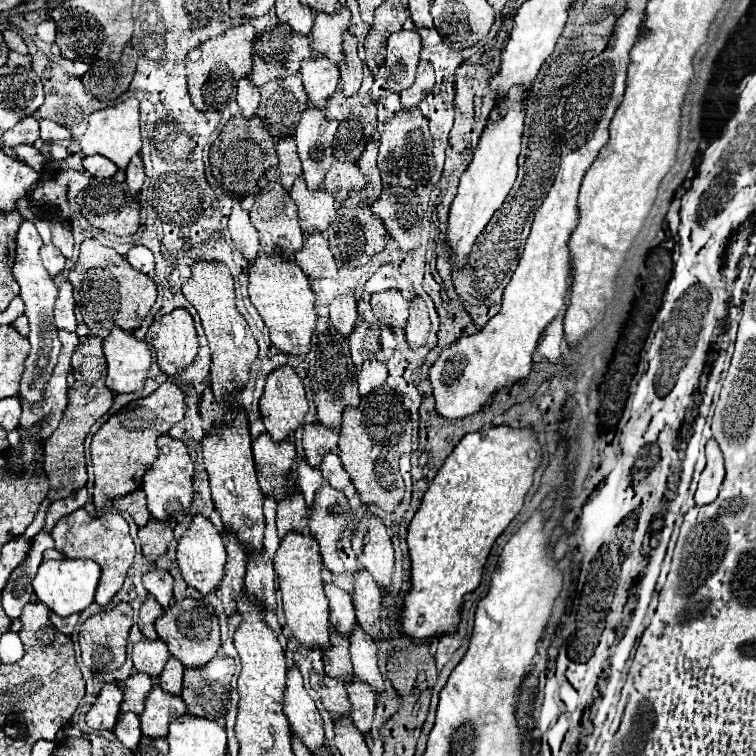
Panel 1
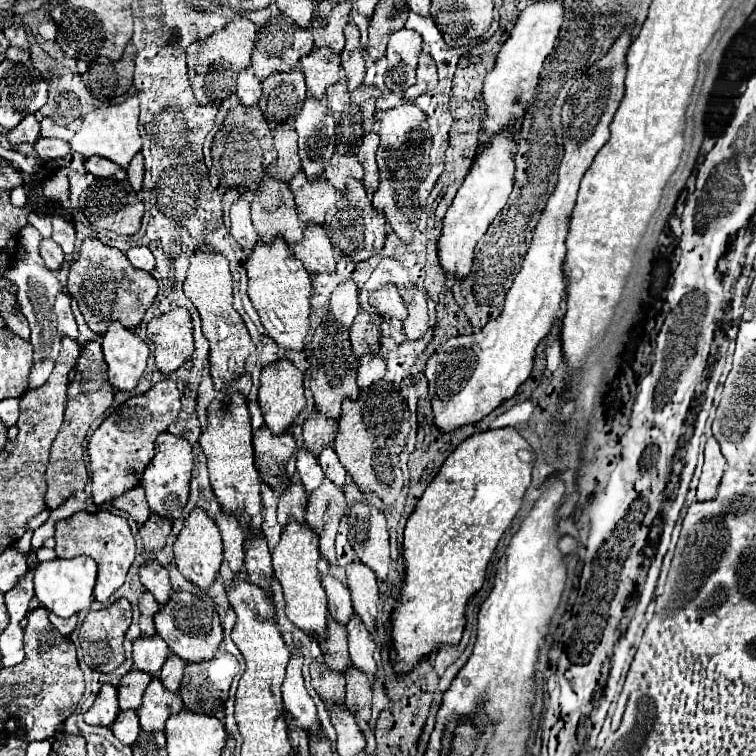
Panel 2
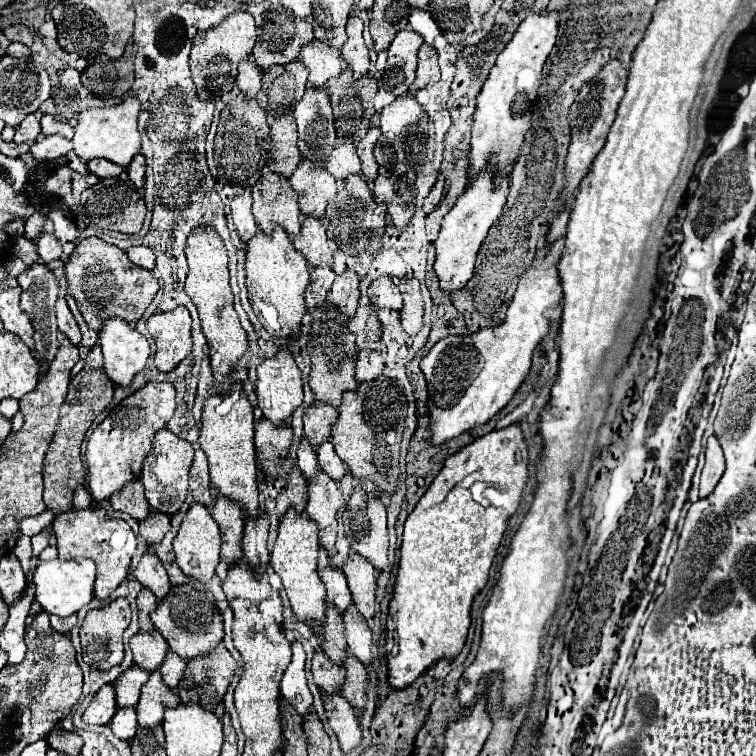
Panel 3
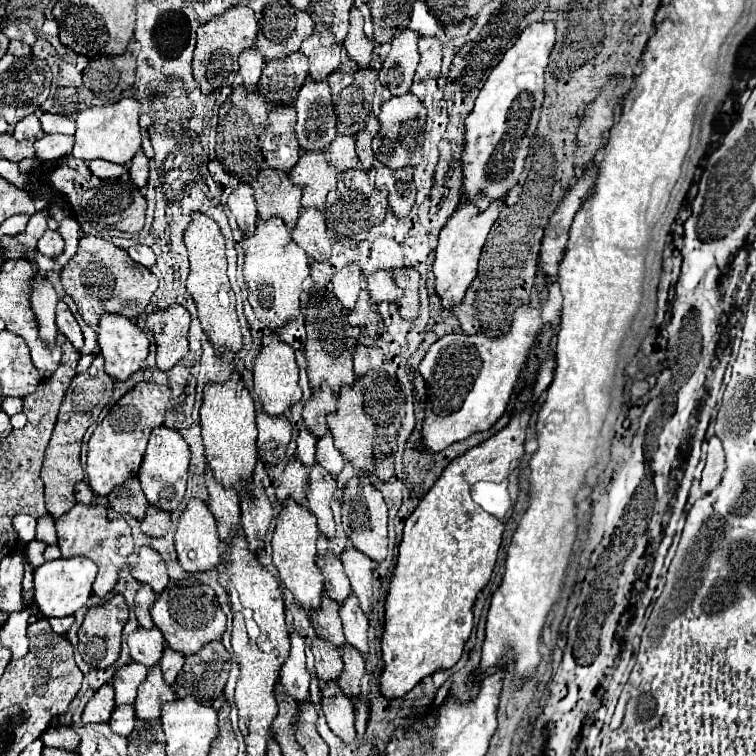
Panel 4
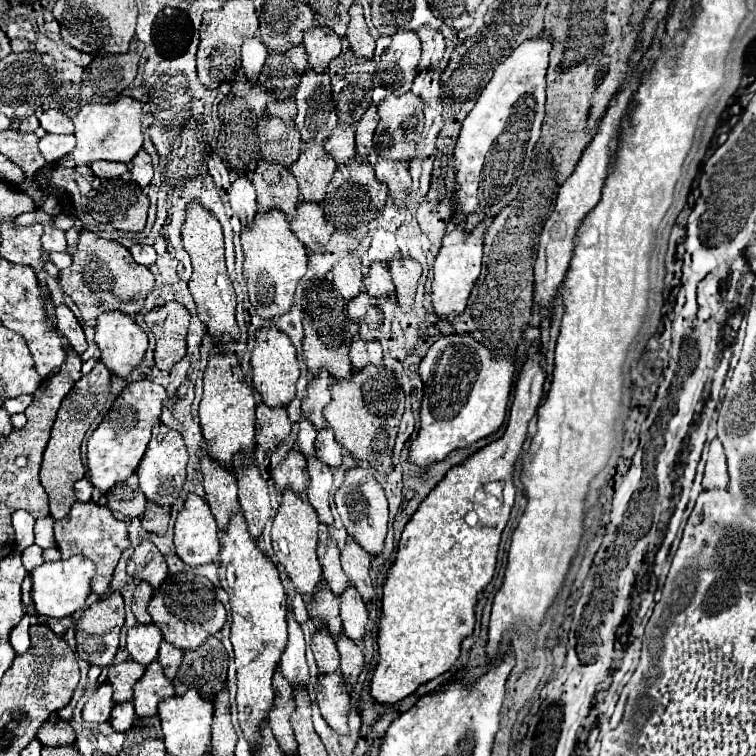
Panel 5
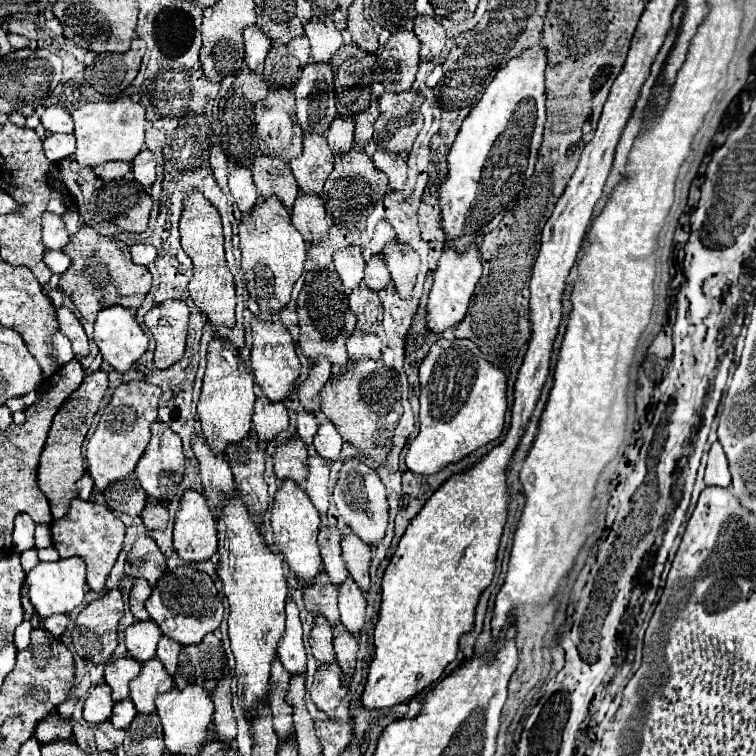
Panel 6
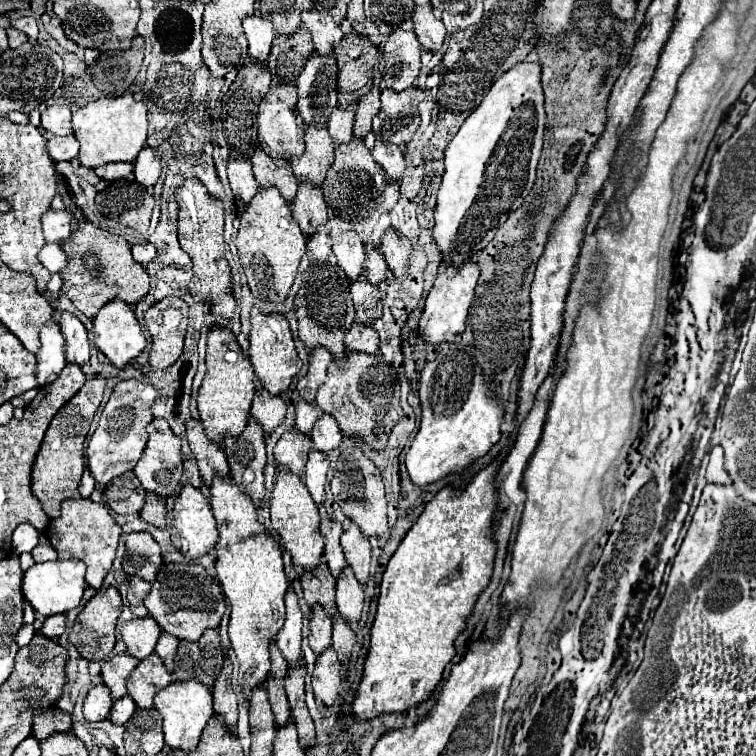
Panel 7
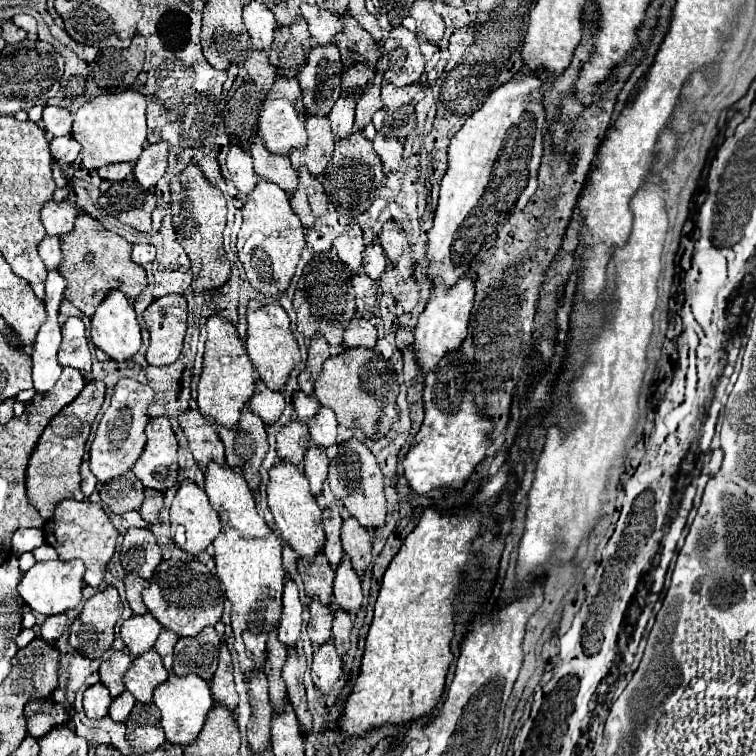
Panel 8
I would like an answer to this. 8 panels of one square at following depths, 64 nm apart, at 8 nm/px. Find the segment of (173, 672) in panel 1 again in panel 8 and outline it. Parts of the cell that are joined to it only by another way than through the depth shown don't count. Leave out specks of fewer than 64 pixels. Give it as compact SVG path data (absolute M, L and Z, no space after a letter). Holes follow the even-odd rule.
M162 628L156 644L154 644L154 650L162 656L164 660L164 668L166 670L172 670L172 650L174 650L174 644L178 640L178 634L168 630L168 628Z

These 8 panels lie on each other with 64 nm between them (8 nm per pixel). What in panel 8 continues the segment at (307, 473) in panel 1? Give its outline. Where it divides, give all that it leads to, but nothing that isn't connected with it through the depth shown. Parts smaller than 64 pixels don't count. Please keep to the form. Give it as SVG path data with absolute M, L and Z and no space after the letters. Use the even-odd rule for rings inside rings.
M296 392L294 396L294 410L296 410L296 418L302 422L308 422L320 408L320 402L316 402L314 394L300 394Z

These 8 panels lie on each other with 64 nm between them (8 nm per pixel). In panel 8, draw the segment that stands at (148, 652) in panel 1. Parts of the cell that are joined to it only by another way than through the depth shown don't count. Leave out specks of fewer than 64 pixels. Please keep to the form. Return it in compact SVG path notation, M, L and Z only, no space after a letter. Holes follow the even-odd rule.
M132 614L128 620L122 622L120 626L120 636L124 644L130 648L134 656L140 656L154 648L154 642L160 634L162 626L160 622L150 614Z

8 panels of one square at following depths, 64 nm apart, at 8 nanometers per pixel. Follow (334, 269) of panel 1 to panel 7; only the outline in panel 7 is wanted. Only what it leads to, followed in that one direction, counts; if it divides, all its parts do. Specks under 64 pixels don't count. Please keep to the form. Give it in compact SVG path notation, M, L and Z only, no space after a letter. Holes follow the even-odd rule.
M300 182L298 194L292 202L292 216L300 224L302 232L306 236L312 236L318 228L318 224L324 224L328 220L326 216L326 202L322 196L320 186L312 186L310 182Z

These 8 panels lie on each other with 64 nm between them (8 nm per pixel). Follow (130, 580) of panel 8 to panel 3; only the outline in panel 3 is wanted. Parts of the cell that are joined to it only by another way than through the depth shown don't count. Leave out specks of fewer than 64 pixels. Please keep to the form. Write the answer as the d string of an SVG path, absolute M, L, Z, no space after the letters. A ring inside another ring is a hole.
M142 588L140 594L138 594L138 598L136 598L136 604L138 604L138 622L140 622L140 628L144 632L152 632L154 630L154 624L150 620L150 612L158 606L156 596L152 594L152 590Z

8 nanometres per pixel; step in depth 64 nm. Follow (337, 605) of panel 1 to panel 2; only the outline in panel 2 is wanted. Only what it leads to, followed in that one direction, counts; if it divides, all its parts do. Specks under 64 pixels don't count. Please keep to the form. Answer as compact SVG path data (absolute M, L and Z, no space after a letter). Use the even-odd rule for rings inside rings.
M330 574L322 576L322 586L324 586L326 594L328 594L328 610L330 610L330 614L336 616L338 622L346 624L350 620L352 612L354 612L348 586L342 580L338 580L338 578L330 576Z

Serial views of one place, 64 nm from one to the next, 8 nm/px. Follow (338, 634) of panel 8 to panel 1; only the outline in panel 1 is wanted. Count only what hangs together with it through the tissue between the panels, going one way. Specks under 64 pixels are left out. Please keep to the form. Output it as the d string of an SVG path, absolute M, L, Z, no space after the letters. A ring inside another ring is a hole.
M354 678L352 682L346 684L348 690L348 700L350 700L350 718L354 720L356 728L362 734L370 732L372 726L372 716L374 716L374 700L376 692L370 690L366 682L360 682L360 678Z

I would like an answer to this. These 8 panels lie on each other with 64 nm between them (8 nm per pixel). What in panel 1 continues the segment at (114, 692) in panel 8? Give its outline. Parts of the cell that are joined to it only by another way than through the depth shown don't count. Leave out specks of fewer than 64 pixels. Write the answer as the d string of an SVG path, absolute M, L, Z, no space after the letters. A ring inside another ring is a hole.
M134 672L132 676L128 676L124 682L124 690L122 690L124 698L122 698L120 710L140 714L144 710L144 700L150 688L152 688L152 678L148 674Z

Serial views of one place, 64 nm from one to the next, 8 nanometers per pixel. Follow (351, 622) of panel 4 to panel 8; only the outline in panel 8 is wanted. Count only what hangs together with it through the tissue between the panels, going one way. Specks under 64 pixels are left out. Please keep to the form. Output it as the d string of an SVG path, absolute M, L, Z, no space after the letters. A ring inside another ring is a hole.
M344 554L342 562L336 568L334 578L334 600L340 608L344 608L350 614L356 614L362 606L362 588L360 588L360 576L352 570L348 556Z

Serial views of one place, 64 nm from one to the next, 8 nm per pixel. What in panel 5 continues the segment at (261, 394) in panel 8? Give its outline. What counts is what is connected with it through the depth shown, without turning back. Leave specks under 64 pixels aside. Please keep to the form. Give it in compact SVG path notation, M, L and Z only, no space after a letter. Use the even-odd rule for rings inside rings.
M260 402L256 406L256 444L266 446L266 454L272 454L276 446L290 434L290 420L286 408L272 410Z

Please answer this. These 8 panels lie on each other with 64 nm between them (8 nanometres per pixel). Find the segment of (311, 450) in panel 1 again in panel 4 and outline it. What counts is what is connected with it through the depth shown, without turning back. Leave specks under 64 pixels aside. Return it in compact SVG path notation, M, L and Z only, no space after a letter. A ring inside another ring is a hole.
M328 384L324 386L318 386L312 390L312 398L304 404L304 410L302 410L302 418L304 418L304 424L306 428L314 434L314 436L320 436L320 434L326 434L328 432L328 424L326 424L326 416L330 412L334 412L334 394L330 390Z

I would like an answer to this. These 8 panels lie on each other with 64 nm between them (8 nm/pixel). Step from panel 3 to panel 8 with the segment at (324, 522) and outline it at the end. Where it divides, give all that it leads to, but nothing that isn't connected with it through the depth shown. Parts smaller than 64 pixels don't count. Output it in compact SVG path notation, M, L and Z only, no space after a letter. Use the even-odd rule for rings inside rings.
M310 446L304 454L304 472L310 480L310 490L314 496L318 496L322 492L322 484L326 480L328 474L328 456L326 450L320 450L320 446Z

